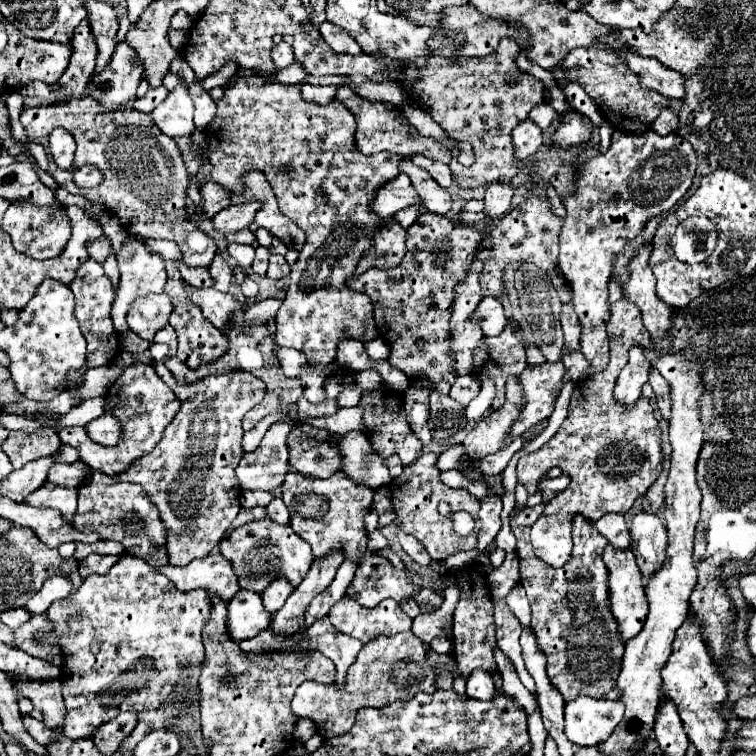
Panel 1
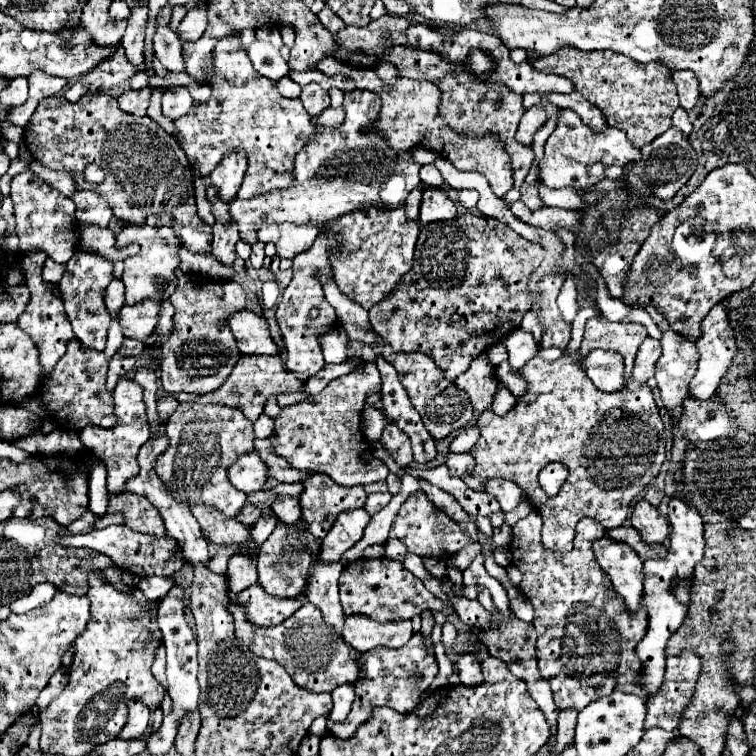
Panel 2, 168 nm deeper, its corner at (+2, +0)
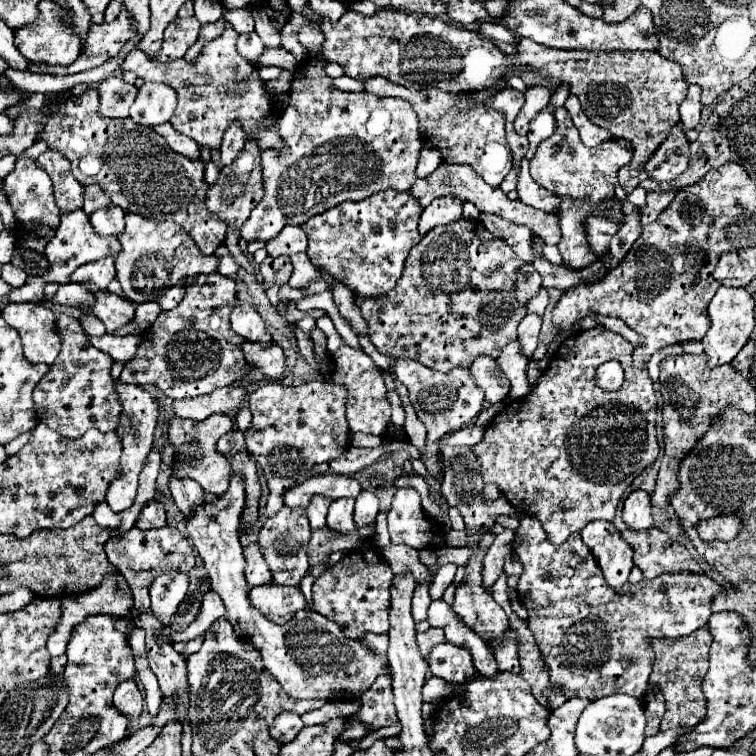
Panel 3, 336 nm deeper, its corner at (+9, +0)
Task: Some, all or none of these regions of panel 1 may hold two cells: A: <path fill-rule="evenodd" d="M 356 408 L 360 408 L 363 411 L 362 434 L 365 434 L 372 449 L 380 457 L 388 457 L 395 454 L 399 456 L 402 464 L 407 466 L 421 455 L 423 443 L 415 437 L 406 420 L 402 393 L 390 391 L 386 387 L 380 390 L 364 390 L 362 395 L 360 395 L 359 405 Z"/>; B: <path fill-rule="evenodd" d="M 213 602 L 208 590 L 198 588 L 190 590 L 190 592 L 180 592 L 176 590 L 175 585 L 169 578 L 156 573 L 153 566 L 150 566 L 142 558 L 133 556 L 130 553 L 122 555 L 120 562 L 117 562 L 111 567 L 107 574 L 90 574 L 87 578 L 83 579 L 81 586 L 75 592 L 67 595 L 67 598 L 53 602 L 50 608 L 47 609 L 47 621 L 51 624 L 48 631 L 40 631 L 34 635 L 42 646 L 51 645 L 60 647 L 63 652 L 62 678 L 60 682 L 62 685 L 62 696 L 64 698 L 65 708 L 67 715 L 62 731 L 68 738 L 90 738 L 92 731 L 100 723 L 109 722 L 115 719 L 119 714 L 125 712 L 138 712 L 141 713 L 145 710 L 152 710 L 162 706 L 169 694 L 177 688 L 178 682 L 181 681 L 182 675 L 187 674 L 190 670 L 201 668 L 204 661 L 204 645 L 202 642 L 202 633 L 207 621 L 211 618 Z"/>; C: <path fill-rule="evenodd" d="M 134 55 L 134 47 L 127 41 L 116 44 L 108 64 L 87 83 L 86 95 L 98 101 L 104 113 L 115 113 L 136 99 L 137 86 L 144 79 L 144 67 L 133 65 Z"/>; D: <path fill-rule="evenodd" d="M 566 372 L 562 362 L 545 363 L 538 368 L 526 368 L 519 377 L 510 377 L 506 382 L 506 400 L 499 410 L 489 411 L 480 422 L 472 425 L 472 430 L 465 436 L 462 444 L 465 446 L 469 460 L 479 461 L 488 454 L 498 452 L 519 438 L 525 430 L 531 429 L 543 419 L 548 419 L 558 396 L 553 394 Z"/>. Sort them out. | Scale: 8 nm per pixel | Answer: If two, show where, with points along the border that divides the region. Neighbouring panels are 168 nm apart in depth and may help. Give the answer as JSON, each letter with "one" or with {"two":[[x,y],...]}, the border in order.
{"A":"one","B":"one","C":"one","D":{"two":[[518,377],[523,403],[507,430],[503,440],[504,446]]}}

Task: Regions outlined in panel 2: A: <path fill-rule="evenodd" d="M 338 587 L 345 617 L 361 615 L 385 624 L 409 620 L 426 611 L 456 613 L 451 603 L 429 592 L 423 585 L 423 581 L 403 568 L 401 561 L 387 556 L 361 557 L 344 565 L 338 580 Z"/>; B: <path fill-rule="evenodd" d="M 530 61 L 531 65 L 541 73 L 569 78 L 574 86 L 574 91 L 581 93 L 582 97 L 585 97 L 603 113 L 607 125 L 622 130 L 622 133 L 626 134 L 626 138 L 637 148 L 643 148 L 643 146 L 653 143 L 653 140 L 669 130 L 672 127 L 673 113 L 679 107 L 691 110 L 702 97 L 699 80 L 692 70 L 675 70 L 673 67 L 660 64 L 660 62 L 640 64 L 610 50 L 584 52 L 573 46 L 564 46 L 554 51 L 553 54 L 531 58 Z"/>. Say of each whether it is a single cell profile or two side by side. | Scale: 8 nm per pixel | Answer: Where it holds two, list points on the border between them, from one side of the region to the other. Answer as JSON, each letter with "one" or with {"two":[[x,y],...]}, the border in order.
{"A":"one","B":{"two":[[675,70],[672,73],[671,79],[676,86],[680,106]]}}

